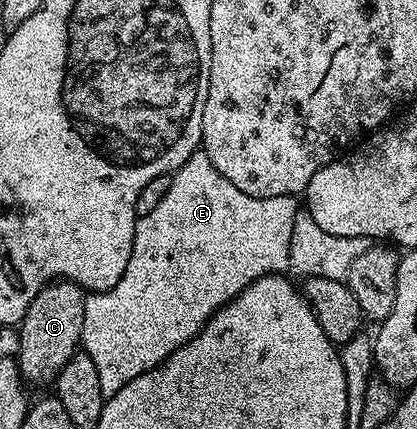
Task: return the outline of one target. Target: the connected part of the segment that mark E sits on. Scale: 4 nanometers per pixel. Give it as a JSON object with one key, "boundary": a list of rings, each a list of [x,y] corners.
{"boundary":[[[200,149],[191,154],[185,165],[178,167],[171,175],[171,184],[165,197],[153,208],[153,213],[140,215],[135,220],[135,236],[133,237],[133,253],[129,257],[129,265],[125,265],[125,273],[117,285],[108,291],[97,291],[87,295],[85,301],[85,325],[81,325],[82,350],[93,357],[93,365],[97,365],[97,374],[101,376],[101,393],[104,397],[110,397],[121,393],[133,377],[141,377],[141,373],[149,373],[149,369],[160,367],[172,353],[181,345],[185,345],[194,337],[213,316],[229,301],[233,301],[253,281],[257,281],[266,275],[278,275],[286,272],[291,266],[289,261],[289,241],[293,241],[293,221],[299,216],[301,203],[294,195],[282,195],[281,197],[249,197],[249,193],[241,193],[237,185],[225,181],[217,169],[213,169],[213,161]]]}

